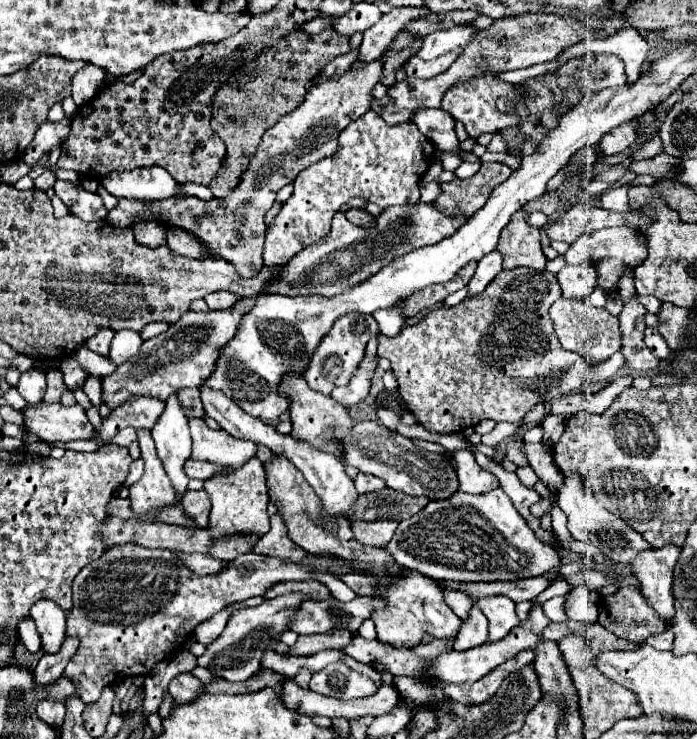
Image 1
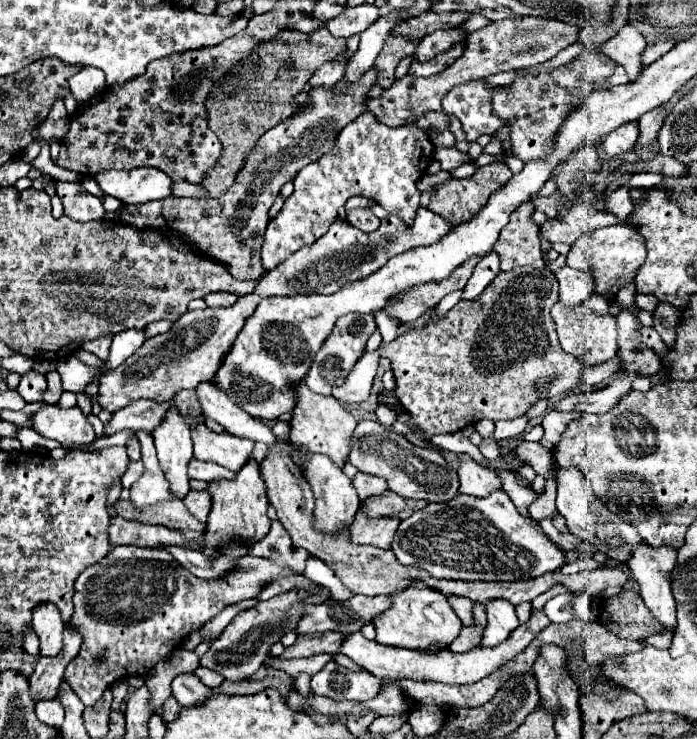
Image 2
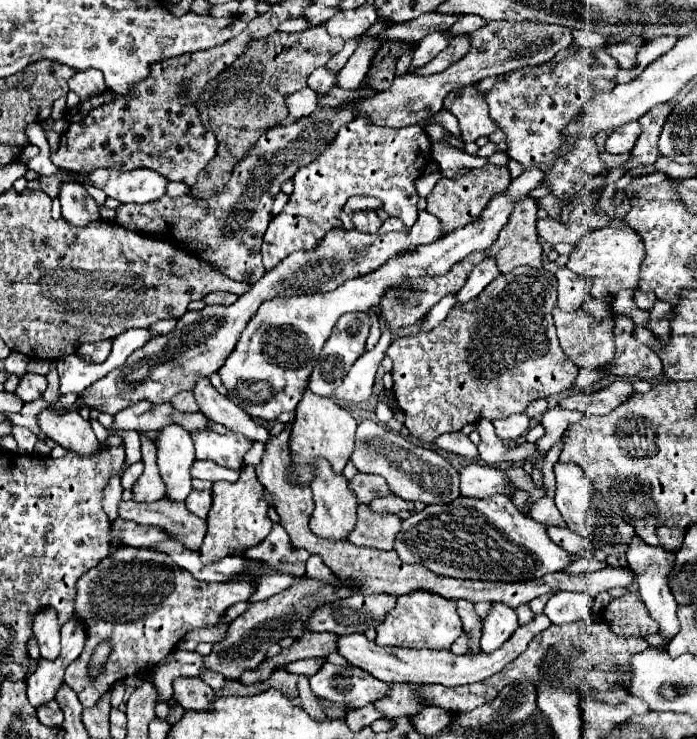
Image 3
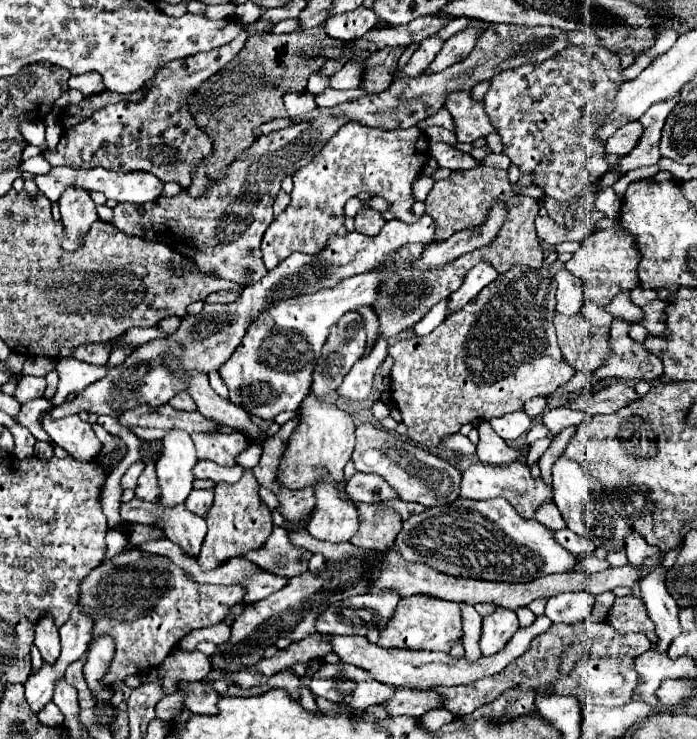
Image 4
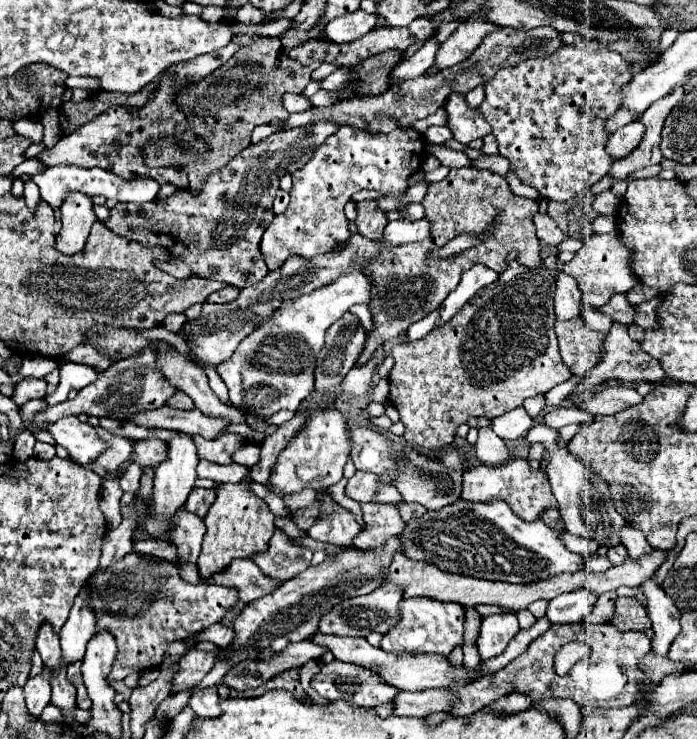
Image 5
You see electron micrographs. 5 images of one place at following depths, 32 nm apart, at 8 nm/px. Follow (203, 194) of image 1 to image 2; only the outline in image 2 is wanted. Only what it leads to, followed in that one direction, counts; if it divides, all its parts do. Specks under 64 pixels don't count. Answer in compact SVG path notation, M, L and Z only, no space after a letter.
M174 182L172 185L173 197L205 198L206 191L199 184L189 182Z

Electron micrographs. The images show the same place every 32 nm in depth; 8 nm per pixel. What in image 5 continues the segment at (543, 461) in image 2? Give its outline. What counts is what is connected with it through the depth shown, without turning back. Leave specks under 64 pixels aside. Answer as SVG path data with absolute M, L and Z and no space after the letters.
M482 428L478 442L476 442L476 454L478 460L486 462L486 464L494 464L494 462L502 462L506 460L508 452L506 452L506 444L504 440L500 440L492 428Z

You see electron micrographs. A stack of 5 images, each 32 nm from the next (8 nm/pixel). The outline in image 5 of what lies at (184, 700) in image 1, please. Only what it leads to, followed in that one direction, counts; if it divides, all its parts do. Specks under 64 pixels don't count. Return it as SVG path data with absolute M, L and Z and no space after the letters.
M204 688L204 690L196 690L188 702L192 706L192 710L200 716L200 718L216 718L222 714L220 710L220 698L218 698L218 690L212 688Z

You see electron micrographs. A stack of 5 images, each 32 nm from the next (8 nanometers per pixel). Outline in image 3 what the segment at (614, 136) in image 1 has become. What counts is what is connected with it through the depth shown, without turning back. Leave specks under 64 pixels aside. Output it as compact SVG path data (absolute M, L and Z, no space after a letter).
M628 122L628 124L616 128L616 132L612 136L608 136L608 140L606 140L606 152L610 152L610 154L628 154L628 152L632 152L640 132L642 130L640 130L638 122Z

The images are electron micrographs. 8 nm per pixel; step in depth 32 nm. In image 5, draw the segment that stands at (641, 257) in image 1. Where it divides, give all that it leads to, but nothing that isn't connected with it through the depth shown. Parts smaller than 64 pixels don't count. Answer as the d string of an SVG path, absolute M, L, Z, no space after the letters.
M592 234L586 246L576 252L576 256L564 264L564 274L572 276L582 292L582 302L588 306L602 306L614 294L628 292L636 284L636 276L632 276L632 264L628 264L628 252L624 244L620 244L620 234Z

